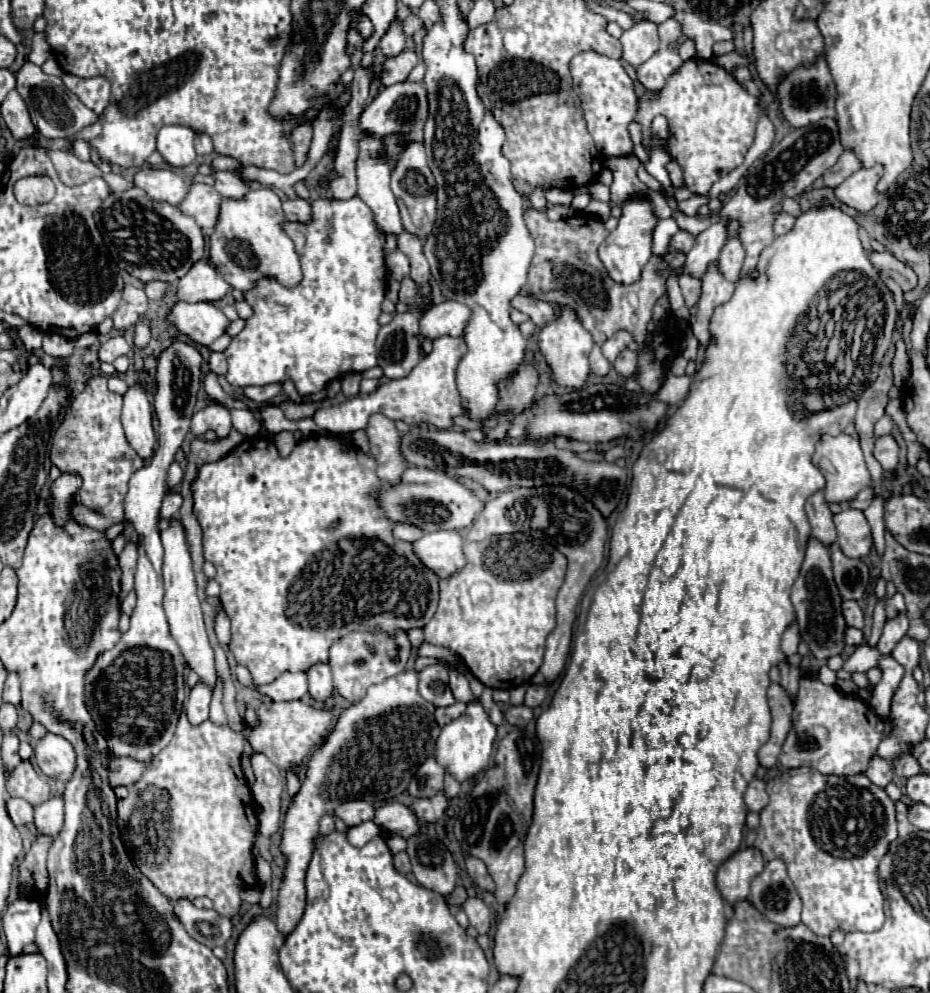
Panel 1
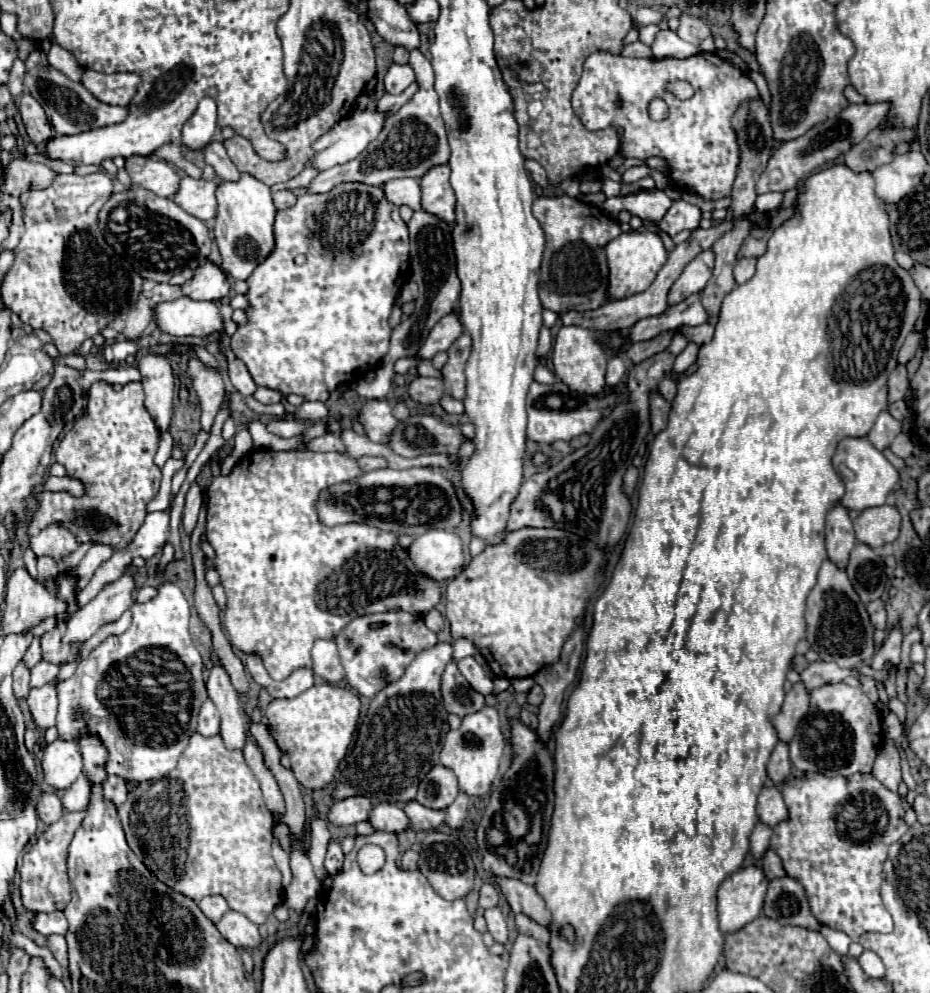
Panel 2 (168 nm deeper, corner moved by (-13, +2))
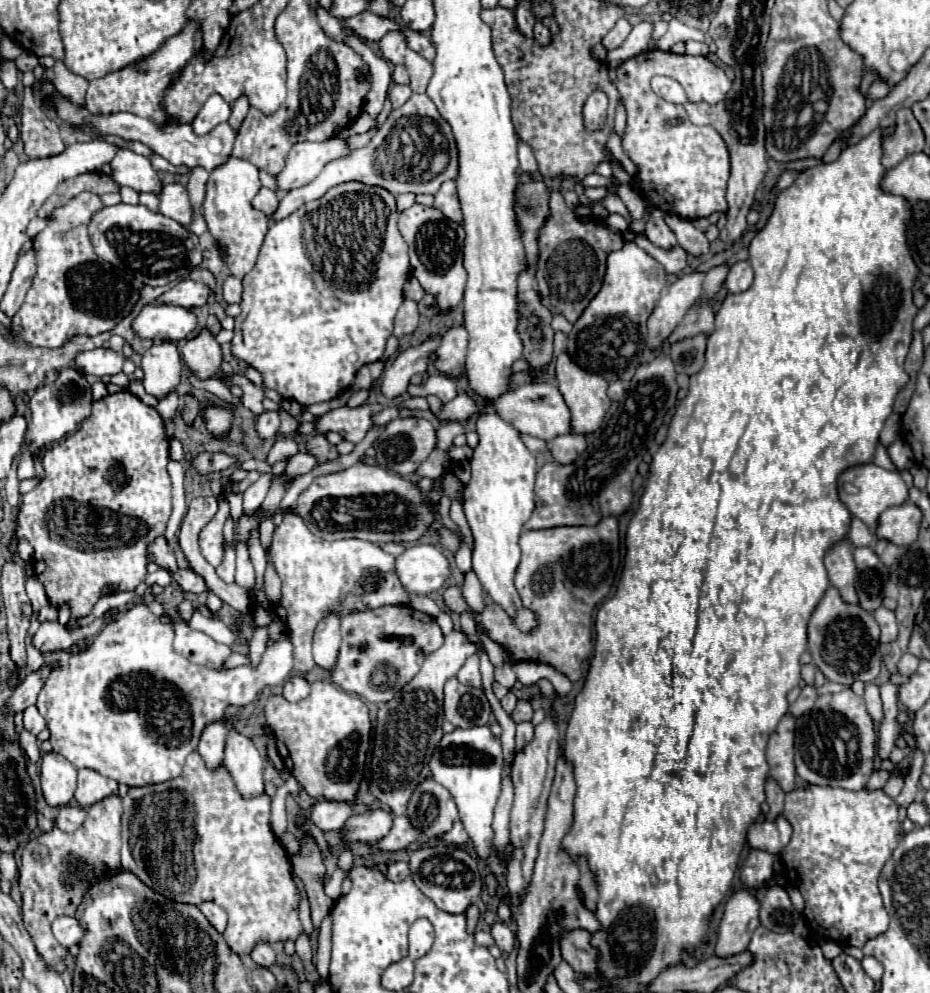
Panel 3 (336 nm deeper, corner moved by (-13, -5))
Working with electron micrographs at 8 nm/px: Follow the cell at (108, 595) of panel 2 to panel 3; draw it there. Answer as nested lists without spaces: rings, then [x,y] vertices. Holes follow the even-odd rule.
[[[43,665],[37,673],[27,673],[23,683],[9,695],[3,711],[15,715],[15,713],[23,711],[25,707],[35,705],[35,699],[37,699],[39,691],[41,691],[41,687],[43,687],[43,683],[47,679],[47,671],[51,671],[51,667]]]

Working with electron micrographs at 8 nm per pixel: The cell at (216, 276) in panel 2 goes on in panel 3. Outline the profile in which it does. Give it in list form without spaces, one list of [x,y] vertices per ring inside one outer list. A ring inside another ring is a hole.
[[[185,279],[185,281],[179,281],[167,293],[159,295],[157,297],[157,303],[159,305],[179,305],[179,307],[185,307],[185,309],[193,309],[193,307],[205,305],[209,293],[211,291],[203,283]]]

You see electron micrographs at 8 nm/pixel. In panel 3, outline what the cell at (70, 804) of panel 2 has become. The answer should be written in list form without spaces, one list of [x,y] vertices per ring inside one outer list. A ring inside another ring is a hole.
[[[85,767],[85,769],[79,769],[77,773],[79,773],[79,777],[77,777],[75,799],[81,807],[91,807],[93,803],[115,793],[115,789],[117,789],[117,783],[113,779],[107,779],[93,769]]]

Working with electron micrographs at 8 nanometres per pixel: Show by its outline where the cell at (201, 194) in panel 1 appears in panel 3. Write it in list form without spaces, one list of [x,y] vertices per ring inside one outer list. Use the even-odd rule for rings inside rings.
[[[181,183],[163,185],[157,197],[159,197],[159,211],[165,217],[175,219],[181,225],[189,225],[191,223],[193,211],[191,211],[187,189]]]

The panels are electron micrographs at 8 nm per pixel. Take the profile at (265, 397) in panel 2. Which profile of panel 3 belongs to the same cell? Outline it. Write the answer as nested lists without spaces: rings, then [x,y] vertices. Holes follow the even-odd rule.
[[[265,411],[259,415],[257,433],[261,439],[275,439],[279,429],[279,415],[275,411]]]

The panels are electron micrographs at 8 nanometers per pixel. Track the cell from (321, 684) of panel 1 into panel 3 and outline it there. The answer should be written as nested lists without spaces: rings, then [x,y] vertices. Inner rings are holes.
[[[329,611],[317,625],[315,637],[313,637],[313,659],[319,667],[331,669],[335,665],[335,655],[339,653],[341,633],[339,633],[339,615],[335,611]]]

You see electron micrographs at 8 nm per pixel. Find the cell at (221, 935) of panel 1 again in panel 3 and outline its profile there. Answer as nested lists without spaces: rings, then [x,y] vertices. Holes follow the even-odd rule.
[[[257,943],[257,947],[253,949],[253,953],[251,953],[251,959],[257,963],[257,965],[261,965],[261,967],[271,967],[271,965],[275,965],[275,951],[271,949],[271,945],[267,945],[267,943]]]

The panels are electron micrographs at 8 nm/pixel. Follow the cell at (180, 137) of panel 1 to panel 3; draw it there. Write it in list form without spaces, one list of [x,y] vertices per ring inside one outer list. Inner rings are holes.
[[[213,93],[205,105],[201,107],[201,111],[197,113],[197,117],[193,119],[193,131],[197,135],[205,135],[209,133],[213,127],[217,127],[221,121],[227,121],[231,115],[231,105],[217,93]]]

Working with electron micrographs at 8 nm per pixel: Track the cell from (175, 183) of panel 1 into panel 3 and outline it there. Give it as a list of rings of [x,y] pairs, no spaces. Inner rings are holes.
[[[117,149],[115,157],[111,159],[111,177],[121,187],[131,187],[137,193],[159,193],[161,179],[157,171],[151,167],[149,159],[143,155],[133,153],[131,149]]]

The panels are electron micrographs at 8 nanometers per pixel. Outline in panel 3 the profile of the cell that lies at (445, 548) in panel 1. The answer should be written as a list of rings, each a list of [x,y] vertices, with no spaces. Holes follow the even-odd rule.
[[[413,545],[395,559],[395,573],[409,593],[429,595],[449,579],[449,559],[437,545]]]

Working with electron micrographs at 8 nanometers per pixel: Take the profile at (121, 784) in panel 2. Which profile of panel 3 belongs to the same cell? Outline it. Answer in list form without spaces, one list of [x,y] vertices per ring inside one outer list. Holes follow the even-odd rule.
[[[109,795],[107,799],[91,805],[87,809],[87,819],[83,827],[75,833],[65,833],[53,827],[47,833],[41,833],[37,839],[29,841],[23,847],[21,867],[19,867],[19,887],[23,893],[23,925],[29,931],[39,957],[45,965],[57,973],[65,971],[67,949],[55,941],[51,933],[51,923],[59,915],[75,915],[83,895],[89,891],[93,883],[97,883],[107,873],[121,873],[121,797]]]

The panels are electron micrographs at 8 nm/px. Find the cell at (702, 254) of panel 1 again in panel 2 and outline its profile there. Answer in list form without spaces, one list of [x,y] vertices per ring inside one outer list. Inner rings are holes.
[[[703,250],[701,254],[697,254],[683,270],[683,274],[675,280],[675,284],[669,290],[669,304],[679,304],[681,300],[685,300],[691,294],[697,294],[703,290],[703,286],[707,284],[707,280],[711,278],[711,270],[715,264],[715,252]]]

